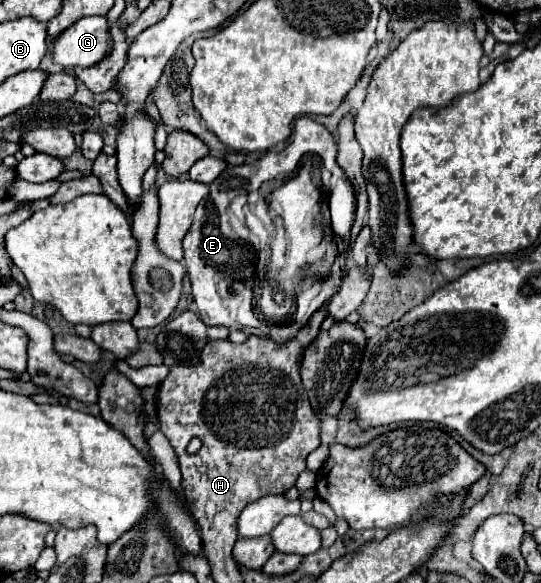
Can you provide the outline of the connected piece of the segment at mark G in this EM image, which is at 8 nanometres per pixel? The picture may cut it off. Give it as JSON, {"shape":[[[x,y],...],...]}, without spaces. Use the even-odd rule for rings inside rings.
{"shape":[[[88,16],[80,18],[66,34],[58,36],[58,42],[48,46],[54,54],[54,62],[64,70],[72,70],[76,66],[96,66],[112,54],[112,44],[108,20],[104,16]]]}

